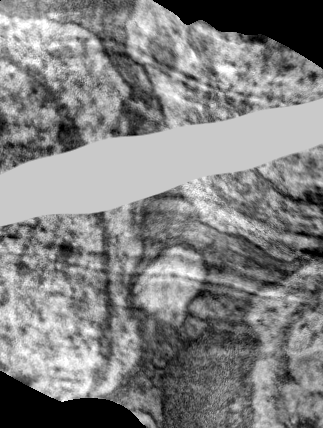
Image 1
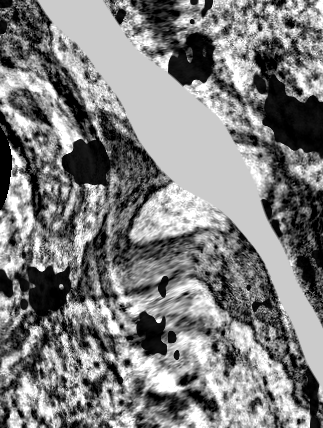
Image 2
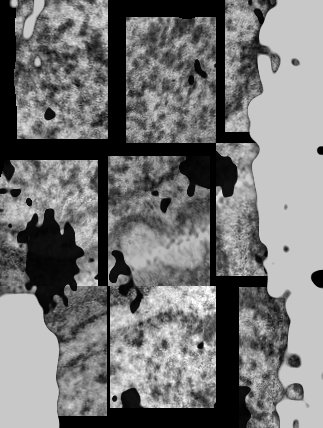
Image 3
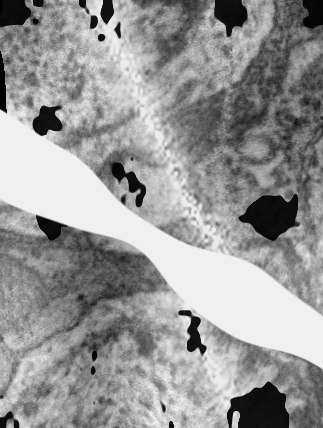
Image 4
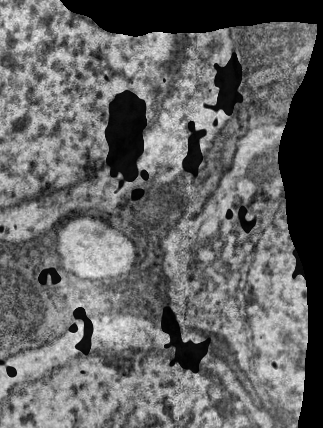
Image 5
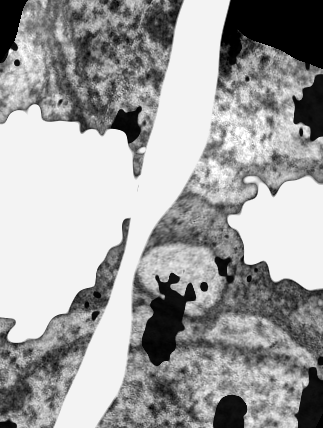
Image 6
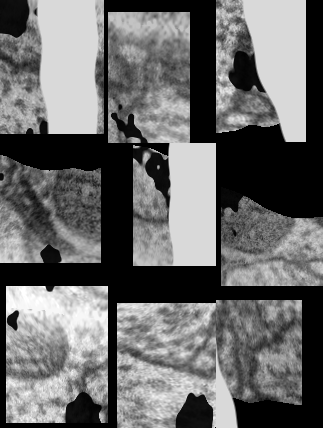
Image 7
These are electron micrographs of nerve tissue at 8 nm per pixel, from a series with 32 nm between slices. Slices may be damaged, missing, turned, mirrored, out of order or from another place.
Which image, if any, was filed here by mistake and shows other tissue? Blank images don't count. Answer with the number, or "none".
7

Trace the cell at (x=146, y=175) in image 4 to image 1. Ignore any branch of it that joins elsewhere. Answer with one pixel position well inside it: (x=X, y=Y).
(x=163, y=290)

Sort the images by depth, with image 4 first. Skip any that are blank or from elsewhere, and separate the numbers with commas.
4, 5, 3, 6, 2, 1

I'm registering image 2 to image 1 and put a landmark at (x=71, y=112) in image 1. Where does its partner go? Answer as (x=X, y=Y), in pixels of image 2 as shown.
(x=163, y=44)

